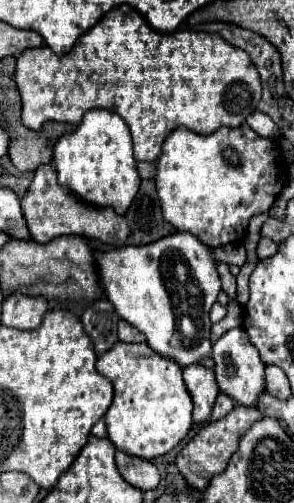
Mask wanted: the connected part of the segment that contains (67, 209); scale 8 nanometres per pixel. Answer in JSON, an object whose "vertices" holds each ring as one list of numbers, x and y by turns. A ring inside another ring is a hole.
{"vertices":[[42,165,36,169,34,173,34,179,26,191,26,195,22,197,22,213,26,217,26,223,28,223,28,229,30,229,30,235,36,243,48,243,52,241,54,237,58,235,86,235,86,237,92,237,92,239,98,239,106,245,112,245,112,247,122,247,130,235,130,227,126,223,126,219,122,215,116,215,114,209,110,207,90,207,90,205,84,205,82,201,78,201,66,187,62,187,58,181,56,181,56,169,52,165]]}

